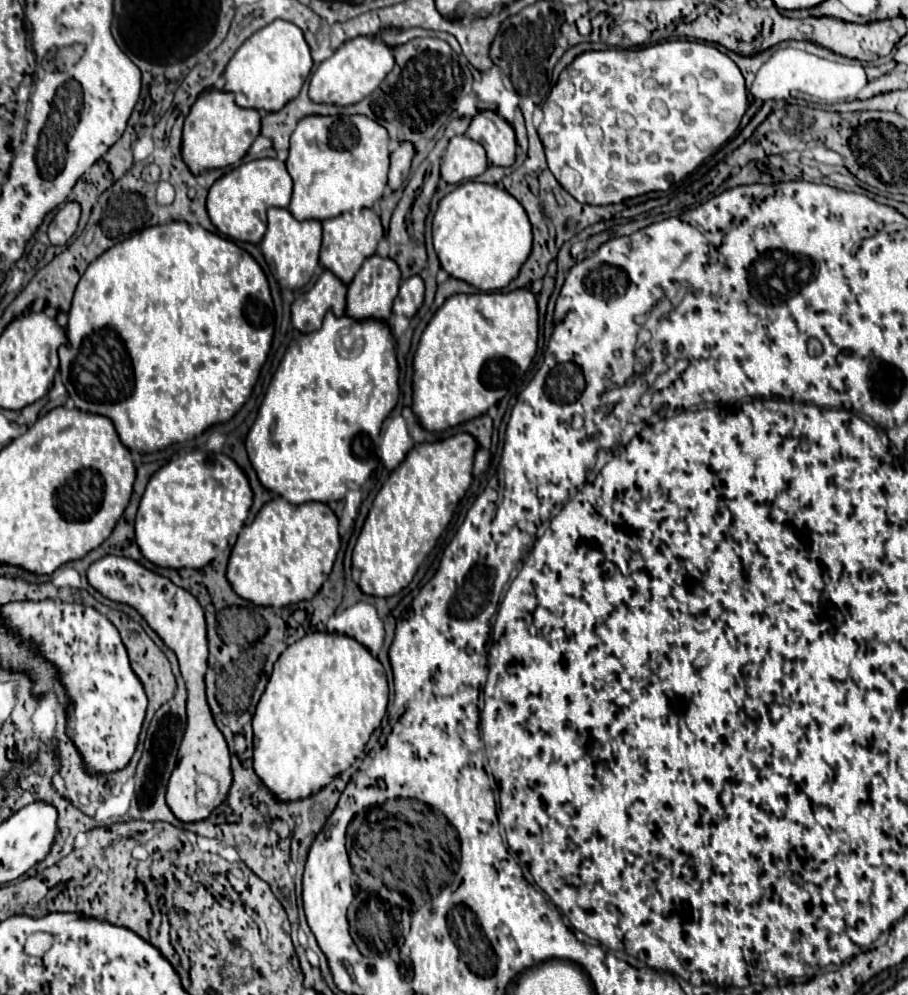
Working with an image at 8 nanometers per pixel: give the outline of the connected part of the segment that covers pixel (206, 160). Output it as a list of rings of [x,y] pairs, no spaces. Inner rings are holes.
[[[206,90],[194,102],[190,114],[186,116],[182,134],[182,160],[194,174],[206,170],[232,166],[244,158],[256,136],[260,134],[260,114],[256,110],[246,110],[234,104],[234,96],[228,92]]]

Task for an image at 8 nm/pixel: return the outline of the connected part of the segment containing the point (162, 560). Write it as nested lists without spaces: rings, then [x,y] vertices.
[[[192,450],[150,478],[136,516],[136,544],[142,556],[160,568],[200,570],[234,542],[250,506],[248,478],[232,458],[222,452]]]

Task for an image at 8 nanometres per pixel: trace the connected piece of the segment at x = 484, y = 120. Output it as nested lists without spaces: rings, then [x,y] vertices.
[[[478,112],[466,132],[472,140],[482,144],[490,164],[512,166],[516,160],[516,136],[512,126],[496,112]]]

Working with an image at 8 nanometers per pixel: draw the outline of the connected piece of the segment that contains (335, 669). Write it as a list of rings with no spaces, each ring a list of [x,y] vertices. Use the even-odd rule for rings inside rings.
[[[312,632],[294,642],[274,664],[268,686],[252,718],[254,726],[254,772],[274,792],[276,800],[290,802],[314,796],[334,776],[350,768],[372,732],[381,726],[388,706],[388,680],[382,664],[354,638],[328,632]]]

